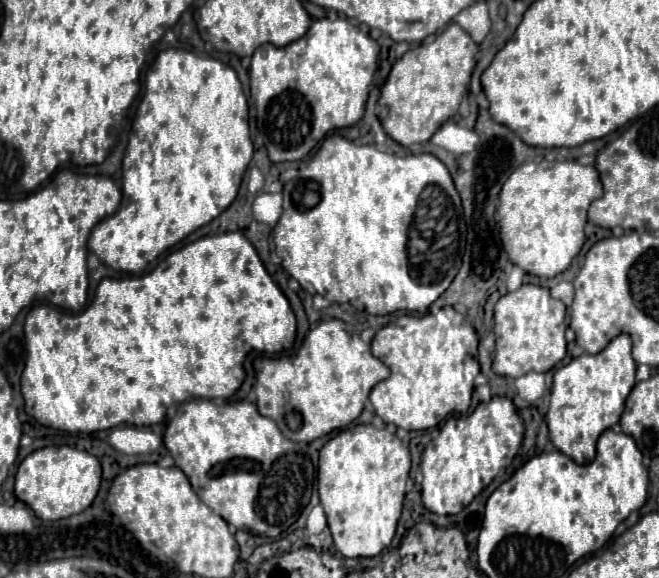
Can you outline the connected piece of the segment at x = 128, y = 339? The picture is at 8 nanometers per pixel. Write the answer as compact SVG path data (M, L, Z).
M226 232L226 234L216 234L216 236L206 236L196 242L190 242L172 251L172 254L161 260L153 269L146 274L128 276L120 280L104 278L96 290L96 298L90 304L88 310L82 314L70 314L60 308L42 304L36 306L28 312L26 324L24 324L24 334L26 334L26 368L22 372L22 396L26 402L26 414L36 418L42 426L64 430L64 432L82 432L82 434L92 434L100 430L110 430L116 426L154 426L164 422L166 412L172 404L186 402L190 398L230 398L238 388L242 386L246 378L244 370L244 360L250 352L256 354L278 354L282 350L290 350L294 346L296 338L296 318L294 312L288 304L288 298L282 294L278 284L270 278L266 272L262 260L258 258L258 252L254 246L246 240L242 232Z

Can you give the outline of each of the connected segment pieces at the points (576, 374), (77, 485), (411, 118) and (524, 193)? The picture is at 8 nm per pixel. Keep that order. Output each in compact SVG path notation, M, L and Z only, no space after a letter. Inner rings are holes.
M616 336L602 352L582 354L554 374L550 408L546 424L552 444L570 456L576 464L590 464L596 456L596 442L600 434L620 422L624 402L636 384L636 362L632 358L630 336Z
M48 446L26 456L16 472L14 494L26 502L40 520L62 520L86 510L100 488L102 468L96 456L70 446Z
M450 24L434 40L408 50L390 70L382 86L380 104L386 104L382 126L386 134L402 146L424 144L436 130L458 114L462 98L468 94L472 70L476 66L478 44L458 24Z
M564 160L561 162L526 162L520 164L500 192L498 216L500 216L500 240L508 254L508 258L524 268L528 274L540 278L552 278L568 270L572 260L578 256L586 242L584 226L588 222L588 208L594 200L602 198L602 182L598 170L594 166L582 166L577 160Z

